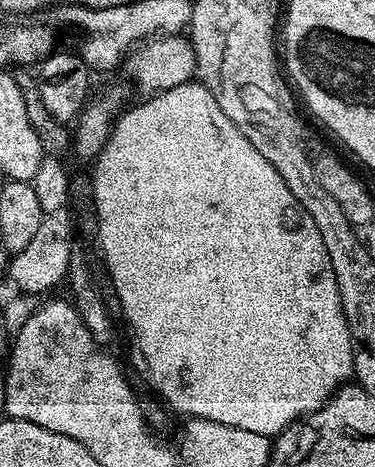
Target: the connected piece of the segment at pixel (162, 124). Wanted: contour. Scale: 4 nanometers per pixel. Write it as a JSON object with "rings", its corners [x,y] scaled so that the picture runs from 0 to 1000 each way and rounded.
{"rings":[[[488,178],[373,218],[384,221],[341,240],[333,236],[301,261],[299,289],[256,334],[256,360],[245,366],[245,426],[256,433],[256,469],[267,475],[267,537],[288,570],[280,572],[283,587],[299,595],[315,627],[328,681],[341,681],[363,715],[363,734],[384,758],[384,777],[419,842],[464,878],[483,880],[491,893],[581,901],[592,910],[624,910],[624,919],[667,919],[667,927],[733,936],[787,897],[803,897],[872,863],[944,803],[939,715],[901,636],[901,602],[891,602],[869,525],[859,525],[859,499],[848,499],[837,465],[827,465],[784,413],[773,413],[763,388],[741,375],[741,362],[731,362],[731,353],[667,310],[624,259],[592,242],[592,225],[581,225],[571,199],[560,199],[541,178]]]}

